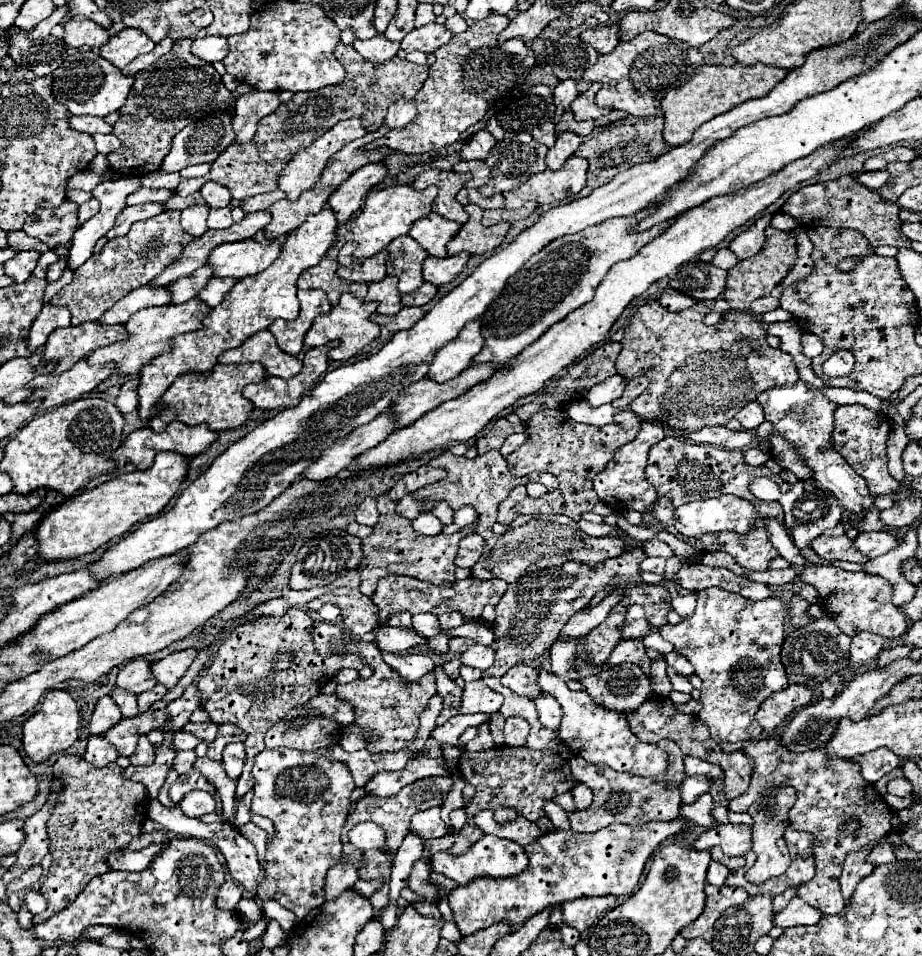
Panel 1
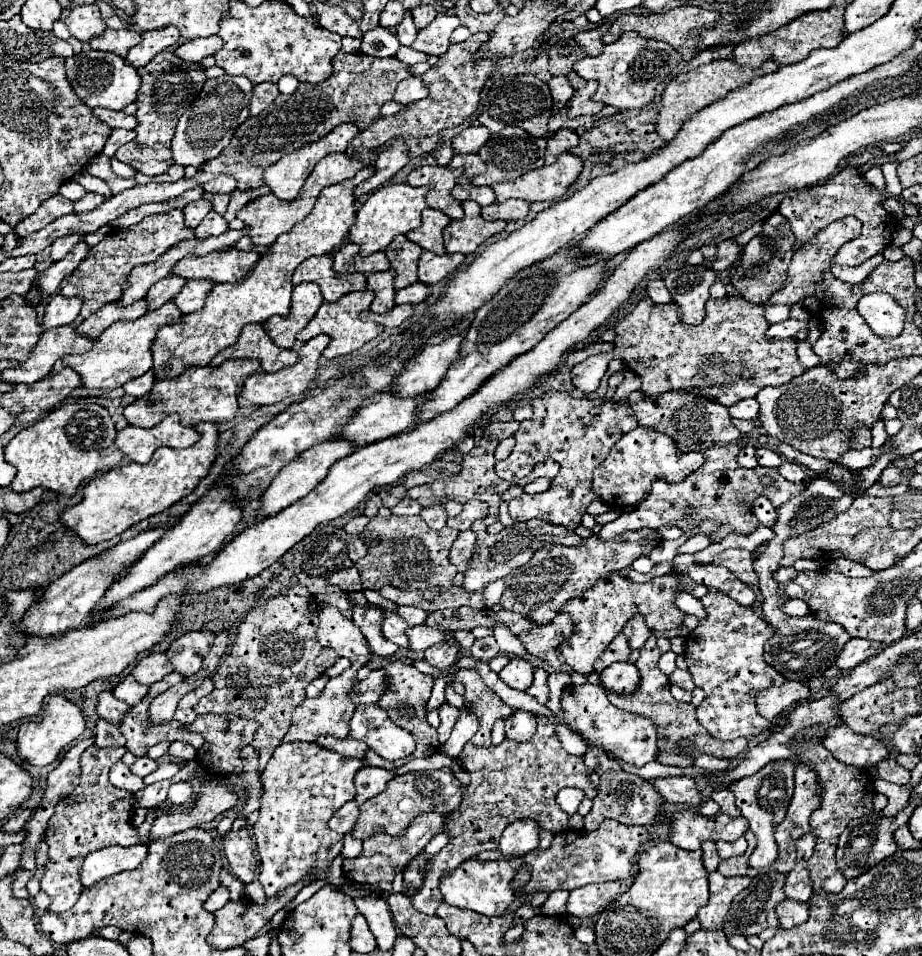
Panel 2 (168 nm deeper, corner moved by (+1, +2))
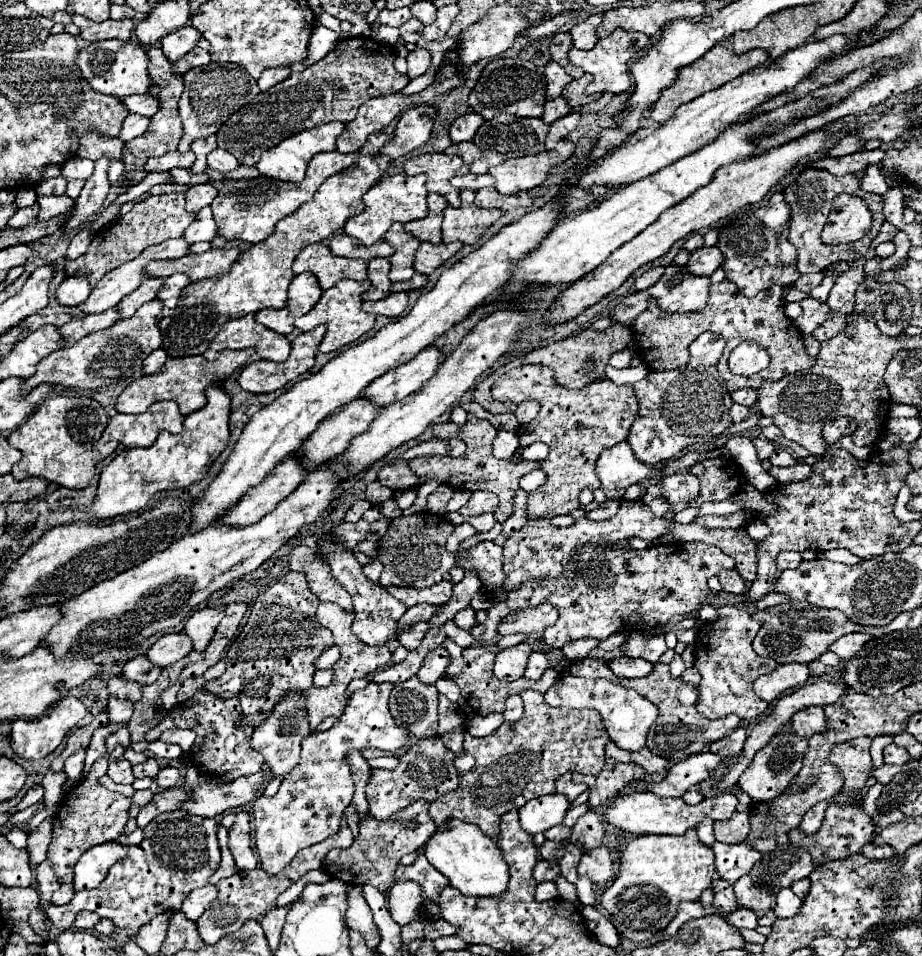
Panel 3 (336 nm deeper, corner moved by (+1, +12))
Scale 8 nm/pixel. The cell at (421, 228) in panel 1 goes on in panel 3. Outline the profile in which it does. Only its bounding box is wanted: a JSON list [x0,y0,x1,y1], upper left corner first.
[405,192,447,244]

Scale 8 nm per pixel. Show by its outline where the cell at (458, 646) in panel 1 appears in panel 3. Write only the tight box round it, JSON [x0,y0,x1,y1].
[455,606,475,630]

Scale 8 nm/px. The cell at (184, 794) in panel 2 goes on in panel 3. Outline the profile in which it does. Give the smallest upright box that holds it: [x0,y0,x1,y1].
[157,768,181,788]

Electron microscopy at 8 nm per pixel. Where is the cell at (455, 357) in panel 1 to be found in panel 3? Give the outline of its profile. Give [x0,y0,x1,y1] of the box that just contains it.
[361,346,441,408]

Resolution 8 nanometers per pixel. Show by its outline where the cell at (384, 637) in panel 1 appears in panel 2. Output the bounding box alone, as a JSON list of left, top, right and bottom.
[407,626,445,652]

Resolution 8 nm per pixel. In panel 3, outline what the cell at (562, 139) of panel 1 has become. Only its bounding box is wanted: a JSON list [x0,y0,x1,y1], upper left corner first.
[545,112,579,150]

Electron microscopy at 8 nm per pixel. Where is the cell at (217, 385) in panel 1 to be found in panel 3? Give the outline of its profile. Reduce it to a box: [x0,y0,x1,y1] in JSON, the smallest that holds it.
[115,350,255,414]

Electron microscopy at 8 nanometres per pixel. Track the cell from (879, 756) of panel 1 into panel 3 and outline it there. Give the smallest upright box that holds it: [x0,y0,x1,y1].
[791,706,825,738]

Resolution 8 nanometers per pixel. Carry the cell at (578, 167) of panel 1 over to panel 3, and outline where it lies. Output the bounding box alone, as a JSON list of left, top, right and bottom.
[489,140,575,194]

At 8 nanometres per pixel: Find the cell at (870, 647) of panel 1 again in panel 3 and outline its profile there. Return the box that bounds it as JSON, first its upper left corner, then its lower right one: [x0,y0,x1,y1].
[829,634,871,660]

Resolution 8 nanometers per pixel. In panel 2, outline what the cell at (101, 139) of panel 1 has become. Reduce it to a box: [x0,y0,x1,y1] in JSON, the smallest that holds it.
[103,130,135,158]

